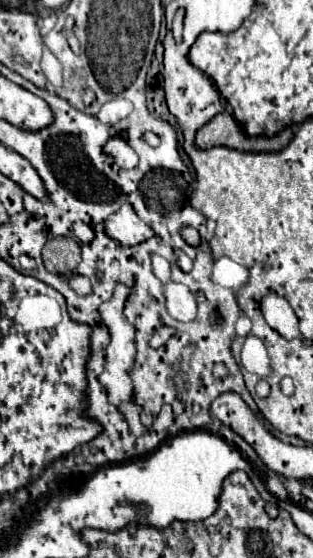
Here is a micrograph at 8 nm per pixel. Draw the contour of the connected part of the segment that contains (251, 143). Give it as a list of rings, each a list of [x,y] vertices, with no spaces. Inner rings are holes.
[[[219,113],[209,123],[205,123],[197,135],[195,145],[197,149],[211,149],[217,145],[225,145],[239,151],[279,151],[283,149],[293,137],[293,129],[287,127],[275,137],[249,137],[233,115]]]

